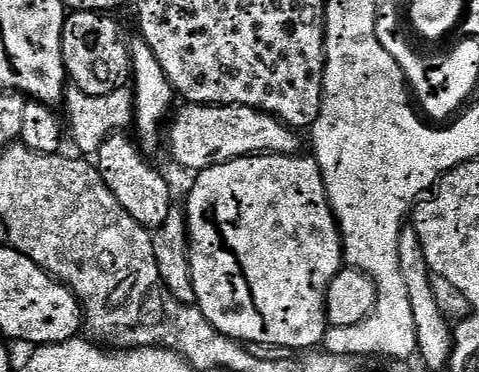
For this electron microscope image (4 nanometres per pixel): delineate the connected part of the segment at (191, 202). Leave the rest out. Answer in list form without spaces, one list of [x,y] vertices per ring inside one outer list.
[[[264,153],[252,157],[238,157],[216,167],[208,167],[197,174],[194,186],[184,201],[187,219],[187,231],[190,234],[191,281],[195,287],[196,304],[200,312],[226,337],[233,341],[249,343],[251,346],[279,345],[279,350],[310,351],[321,346],[326,339],[328,322],[326,320],[326,296],[330,284],[340,270],[344,268],[342,256],[342,233],[338,230],[338,221],[330,206],[330,200],[324,187],[324,179],[317,161],[310,155],[285,157],[279,153]]]

